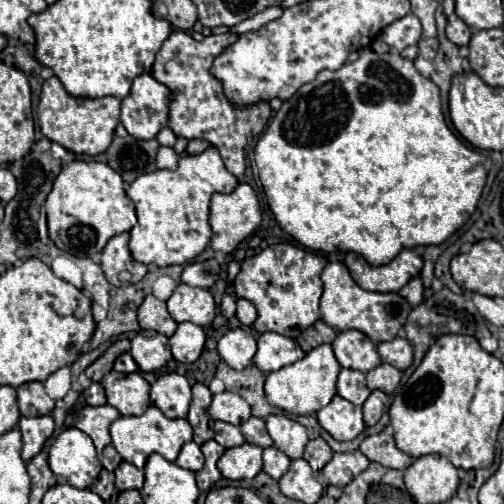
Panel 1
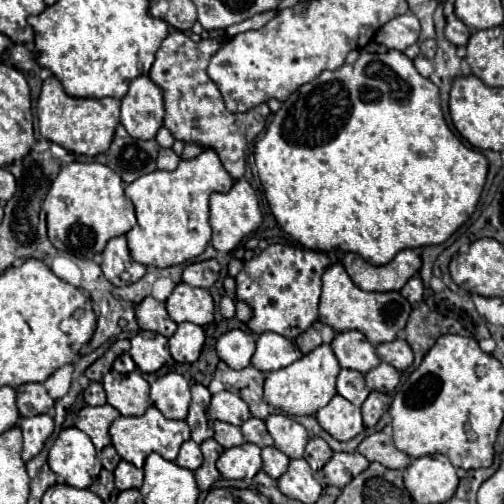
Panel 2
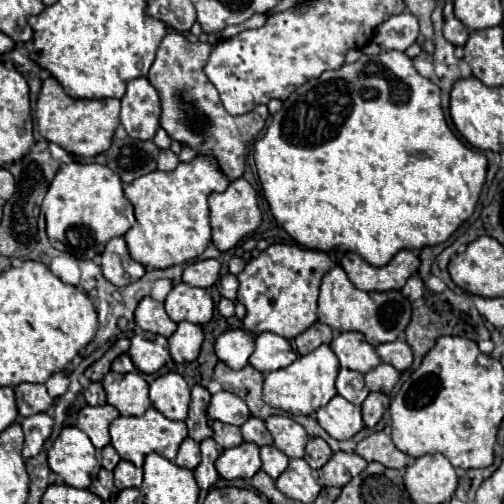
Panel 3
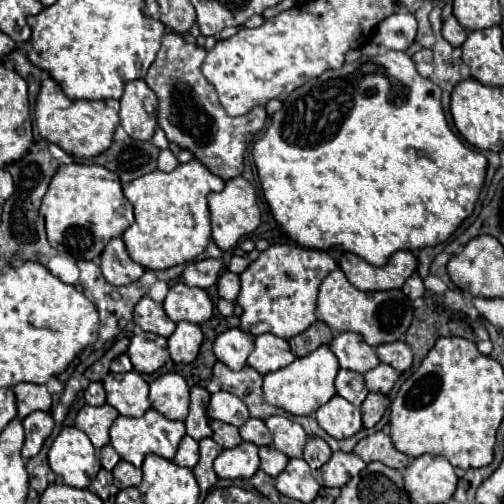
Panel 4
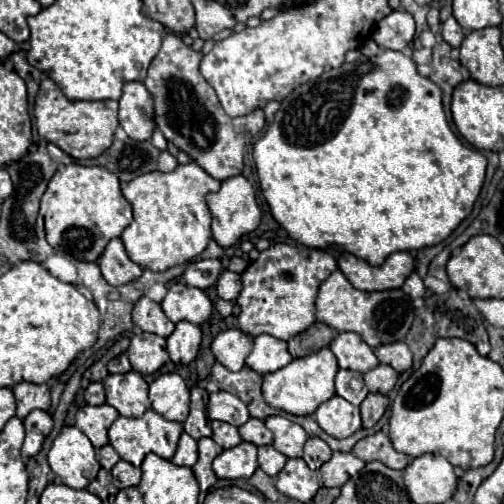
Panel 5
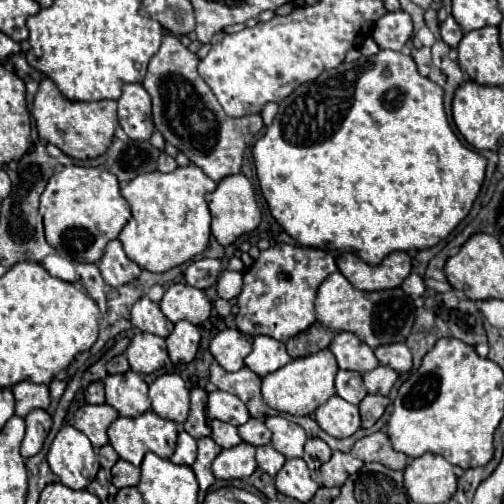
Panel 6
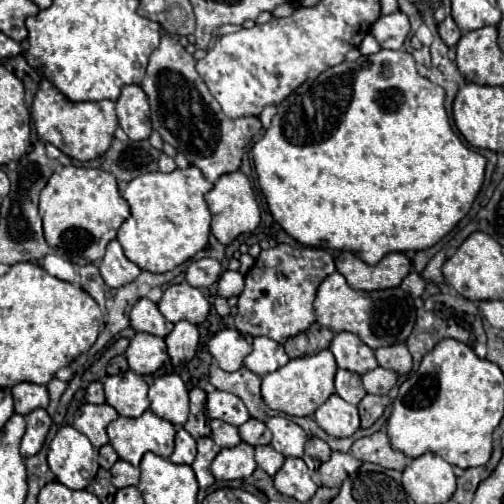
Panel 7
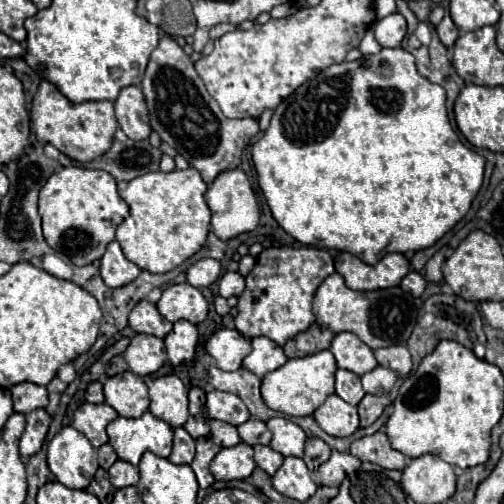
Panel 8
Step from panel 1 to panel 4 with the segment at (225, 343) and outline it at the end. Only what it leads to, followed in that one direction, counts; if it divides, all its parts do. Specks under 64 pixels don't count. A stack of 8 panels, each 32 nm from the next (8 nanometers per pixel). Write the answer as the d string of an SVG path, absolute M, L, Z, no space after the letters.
M240 328L226 330L214 340L216 358L224 362L230 370L244 368L252 348L254 348L254 336Z

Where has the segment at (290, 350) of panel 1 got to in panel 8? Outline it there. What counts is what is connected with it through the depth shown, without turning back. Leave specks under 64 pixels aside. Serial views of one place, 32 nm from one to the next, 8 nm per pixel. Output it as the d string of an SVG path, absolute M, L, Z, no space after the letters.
M260 336L260 338L252 338L252 352L244 358L242 366L262 378L264 374L284 366L286 362L288 362L288 358L286 358L282 346L268 340L266 336Z

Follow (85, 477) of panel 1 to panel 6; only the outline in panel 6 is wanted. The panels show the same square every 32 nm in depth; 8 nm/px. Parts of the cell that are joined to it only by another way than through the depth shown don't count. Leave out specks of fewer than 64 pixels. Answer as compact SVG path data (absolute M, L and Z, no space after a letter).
M62 426L48 450L48 464L62 484L74 490L84 490L100 466L94 466L96 454L86 434L74 426Z

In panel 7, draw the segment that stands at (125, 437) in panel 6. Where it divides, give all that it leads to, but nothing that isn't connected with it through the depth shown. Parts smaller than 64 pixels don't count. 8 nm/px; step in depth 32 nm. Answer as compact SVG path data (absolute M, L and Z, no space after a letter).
M146 410L140 418L116 418L108 426L108 436L118 456L138 466L146 452L170 458L174 452L176 426Z

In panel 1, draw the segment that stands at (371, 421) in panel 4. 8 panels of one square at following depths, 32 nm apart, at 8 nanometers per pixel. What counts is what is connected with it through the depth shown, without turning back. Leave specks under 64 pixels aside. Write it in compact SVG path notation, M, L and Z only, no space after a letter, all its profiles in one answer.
M372 390L372 394L368 396L368 400L362 406L364 408L364 422L368 426L374 426L380 420L380 416L386 412L388 406L390 406L388 394L384 394L380 390Z

